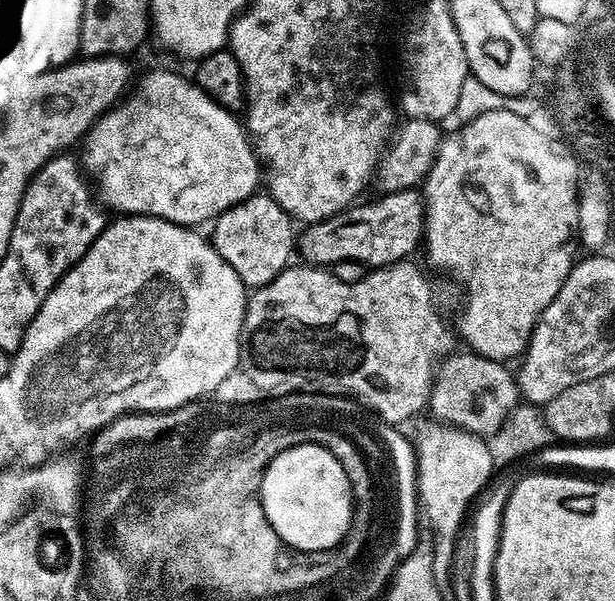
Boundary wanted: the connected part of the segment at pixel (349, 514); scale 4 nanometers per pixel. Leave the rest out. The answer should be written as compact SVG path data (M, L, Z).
M281 459L276 462L281 465L269 465L265 468L259 494L267 521L274 527L275 533L286 548L294 547L295 550L305 553L321 550L332 552L344 539L353 520L354 500L352 493L347 493L347 488L350 487L348 481L321 479L321 463L315 461L297 463L291 459Z

